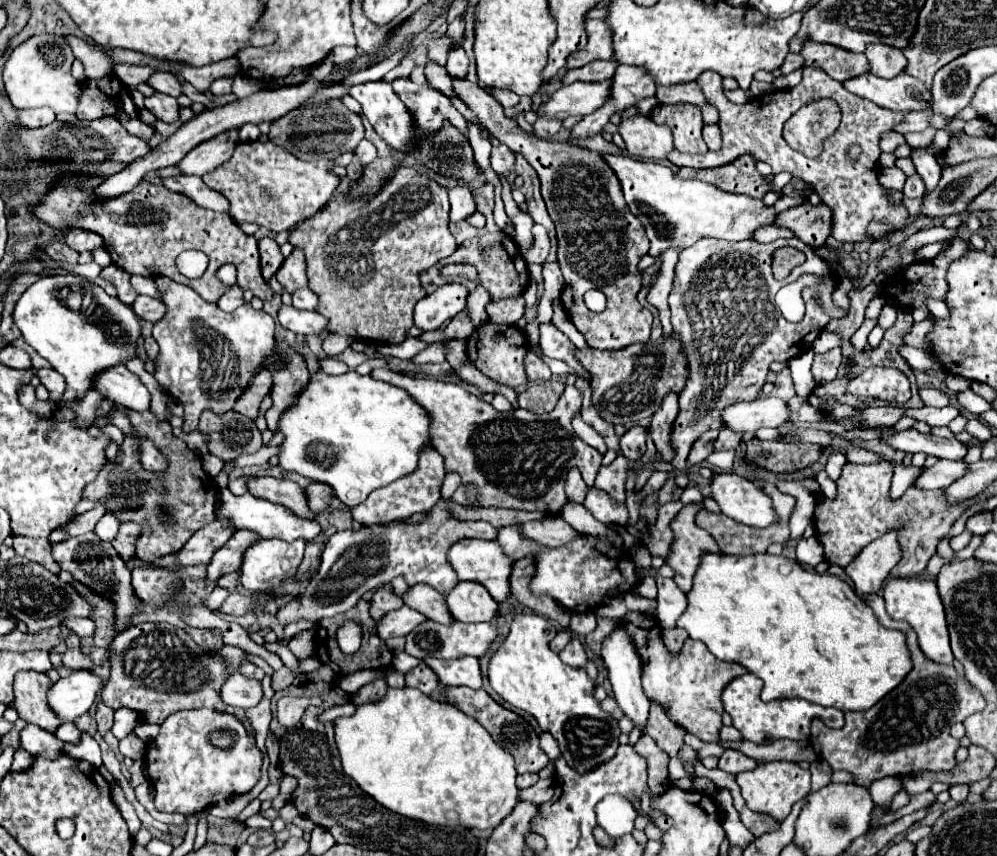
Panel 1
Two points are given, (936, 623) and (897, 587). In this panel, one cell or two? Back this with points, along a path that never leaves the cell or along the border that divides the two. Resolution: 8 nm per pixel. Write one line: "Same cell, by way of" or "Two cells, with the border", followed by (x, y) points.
Same cell, by way of (910, 607)

